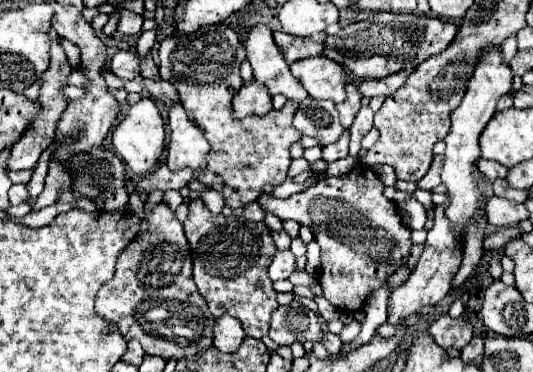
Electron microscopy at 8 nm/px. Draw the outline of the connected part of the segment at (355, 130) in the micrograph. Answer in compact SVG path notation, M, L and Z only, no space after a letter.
M362 107L350 127L350 133L352 133L352 139L350 139L350 155L354 159L358 159L358 151L362 147L362 137L374 127L374 111L370 107Z

